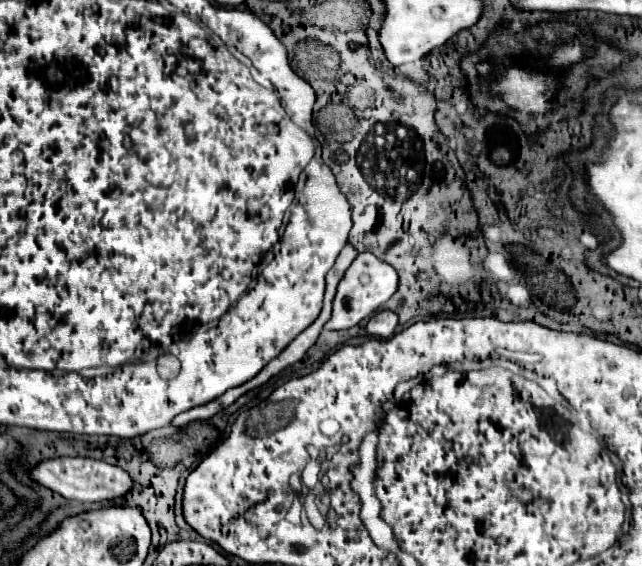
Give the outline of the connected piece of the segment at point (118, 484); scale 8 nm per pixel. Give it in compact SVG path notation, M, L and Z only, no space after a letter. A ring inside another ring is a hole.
M58 457L58 459L44 461L32 471L32 477L38 483L60 493L62 497L76 499L76 501L82 501L82 503L114 501L114 499L124 497L126 493L132 491L132 479L124 469L120 469L116 465L108 465L104 461L84 459L84 457Z

